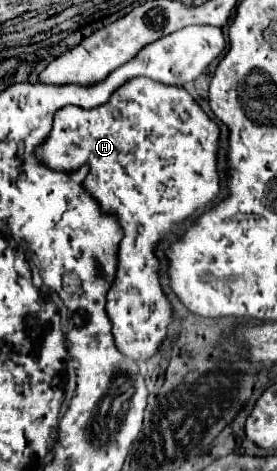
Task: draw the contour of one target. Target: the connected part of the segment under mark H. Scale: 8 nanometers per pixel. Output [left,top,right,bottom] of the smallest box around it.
[33,77,219,361]

